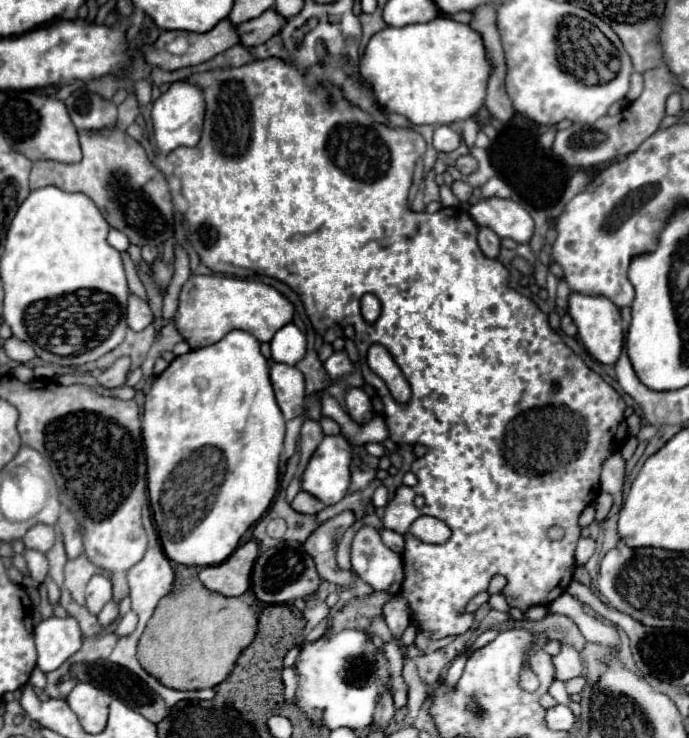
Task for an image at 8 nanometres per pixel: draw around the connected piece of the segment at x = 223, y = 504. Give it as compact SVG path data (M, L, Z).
M233 330L219 342L191 350L183 356L177 356L169 368L155 378L155 384L151 392L147 394L145 406L143 406L143 444L145 444L145 454L147 454L147 488L149 488L149 500L151 500L151 510L157 526L157 534L161 538L163 550L169 556L169 560L185 566L209 566L209 564L221 564L221 560L227 560L233 550L239 544L239 538L247 532L251 524L255 524L265 510L269 508L275 492L277 492L277 476L279 476L279 454L283 450L283 436L285 436L285 418L281 410L277 408L277 400L271 388L269 380L269 364L263 358L259 350L259 340L253 338L249 332Z

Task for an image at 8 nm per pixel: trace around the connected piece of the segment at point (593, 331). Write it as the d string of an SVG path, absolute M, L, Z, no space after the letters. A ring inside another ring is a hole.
M581 292L569 294L569 314L579 330L579 338L585 344L585 348L603 364L615 364L623 350L623 328L619 308L605 296L589 296Z

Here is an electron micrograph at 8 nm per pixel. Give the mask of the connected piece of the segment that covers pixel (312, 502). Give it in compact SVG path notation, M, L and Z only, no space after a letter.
M299 492L299 494L295 496L295 500L291 502L291 508L297 510L297 512L301 512L301 514L315 516L315 514L319 514L319 512L325 508L325 504L319 502L317 498L313 498L313 496L307 494L307 492Z

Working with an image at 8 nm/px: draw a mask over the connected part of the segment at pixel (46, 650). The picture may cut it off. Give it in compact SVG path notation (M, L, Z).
M47 618L35 628L37 668L43 672L57 670L69 656L81 648L81 630L75 618Z

